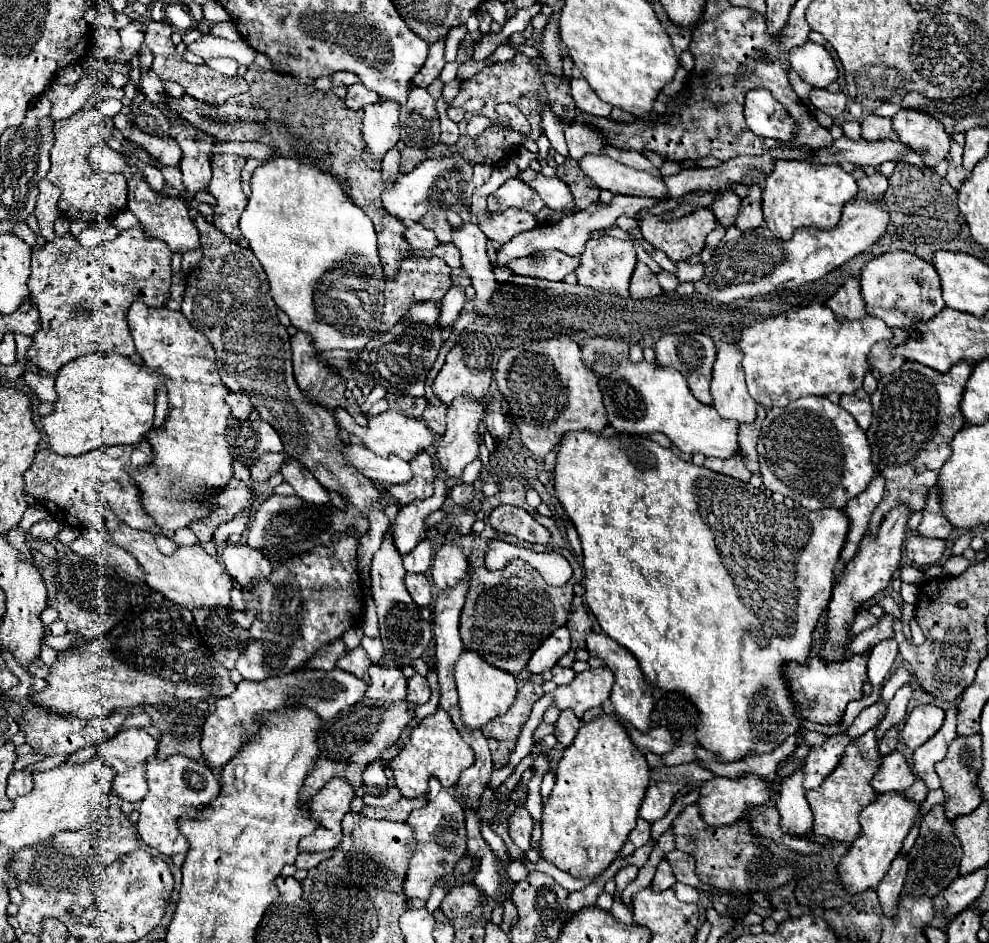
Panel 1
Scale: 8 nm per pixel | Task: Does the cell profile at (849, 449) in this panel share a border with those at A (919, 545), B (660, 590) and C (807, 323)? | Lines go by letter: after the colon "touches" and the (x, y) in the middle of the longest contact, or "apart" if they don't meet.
A: apart
B: touches (821, 508)
C: touches (797, 399)

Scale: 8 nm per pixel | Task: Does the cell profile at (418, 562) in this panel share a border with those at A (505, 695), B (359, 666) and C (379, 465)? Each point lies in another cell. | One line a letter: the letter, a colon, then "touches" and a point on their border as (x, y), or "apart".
A: apart
B: apart
C: apart

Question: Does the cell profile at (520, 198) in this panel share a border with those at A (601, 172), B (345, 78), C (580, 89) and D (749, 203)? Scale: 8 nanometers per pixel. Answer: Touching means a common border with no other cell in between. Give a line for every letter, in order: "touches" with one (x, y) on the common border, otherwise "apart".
A: apart
B: apart
C: apart
D: apart

